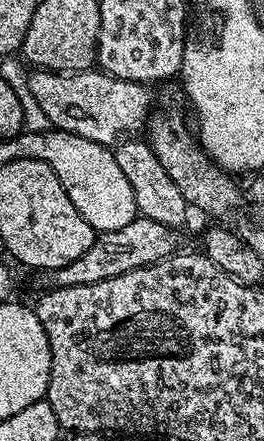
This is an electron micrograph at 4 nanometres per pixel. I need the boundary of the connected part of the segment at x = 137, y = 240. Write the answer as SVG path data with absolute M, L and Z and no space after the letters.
M135 217L128 225L124 225L124 229L95 234L92 245L88 245L88 253L84 253L76 261L61 267L58 271L49 272L48 279L54 282L51 284L55 288L75 287L78 283L95 283L137 267L159 263L167 255L175 254L174 235L175 232L162 223Z

